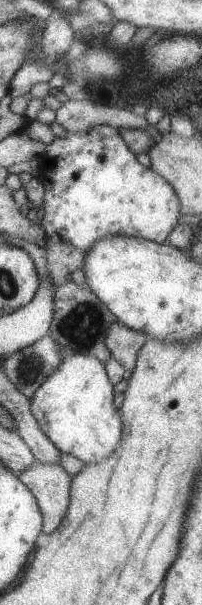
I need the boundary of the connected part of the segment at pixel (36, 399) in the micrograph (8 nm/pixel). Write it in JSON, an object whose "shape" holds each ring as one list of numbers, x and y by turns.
{"shape":[[78,353,64,359,57,371,38,387,31,398,31,411,42,432,62,454,94,464,109,457,122,438,122,417,114,406,114,395,105,363]]}

